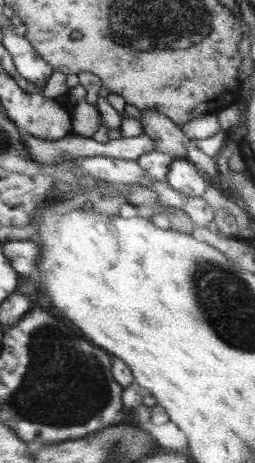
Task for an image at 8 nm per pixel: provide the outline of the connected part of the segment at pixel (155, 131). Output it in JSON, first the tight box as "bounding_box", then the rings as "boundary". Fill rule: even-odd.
{"bounding_box":[140,110,187,159],"boundary":[[[155,110],[140,113],[142,132],[155,141],[155,150],[171,153],[174,158],[186,159],[184,146],[187,138],[184,129]]]}

